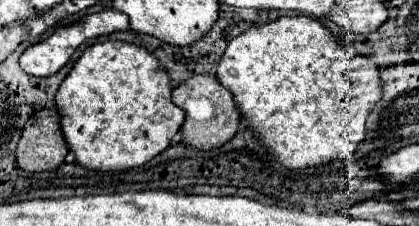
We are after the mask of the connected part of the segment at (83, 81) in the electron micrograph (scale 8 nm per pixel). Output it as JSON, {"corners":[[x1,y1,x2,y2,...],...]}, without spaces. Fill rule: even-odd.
{"corners":[[110,40,88,46,56,92,60,128,70,152,76,156,76,164,88,170,128,170,144,166,164,152,186,118,184,112,172,104,170,92,172,88,166,70,162,70,146,48]]}

